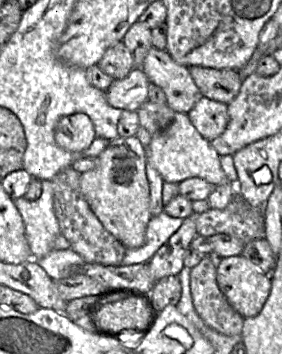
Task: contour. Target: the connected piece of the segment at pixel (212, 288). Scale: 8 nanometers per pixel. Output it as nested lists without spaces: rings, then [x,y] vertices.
[[[209,256],[204,257],[191,269],[190,289],[194,308],[207,326],[226,336],[242,336],[245,319],[230,305],[221,292],[217,283],[217,265]]]

